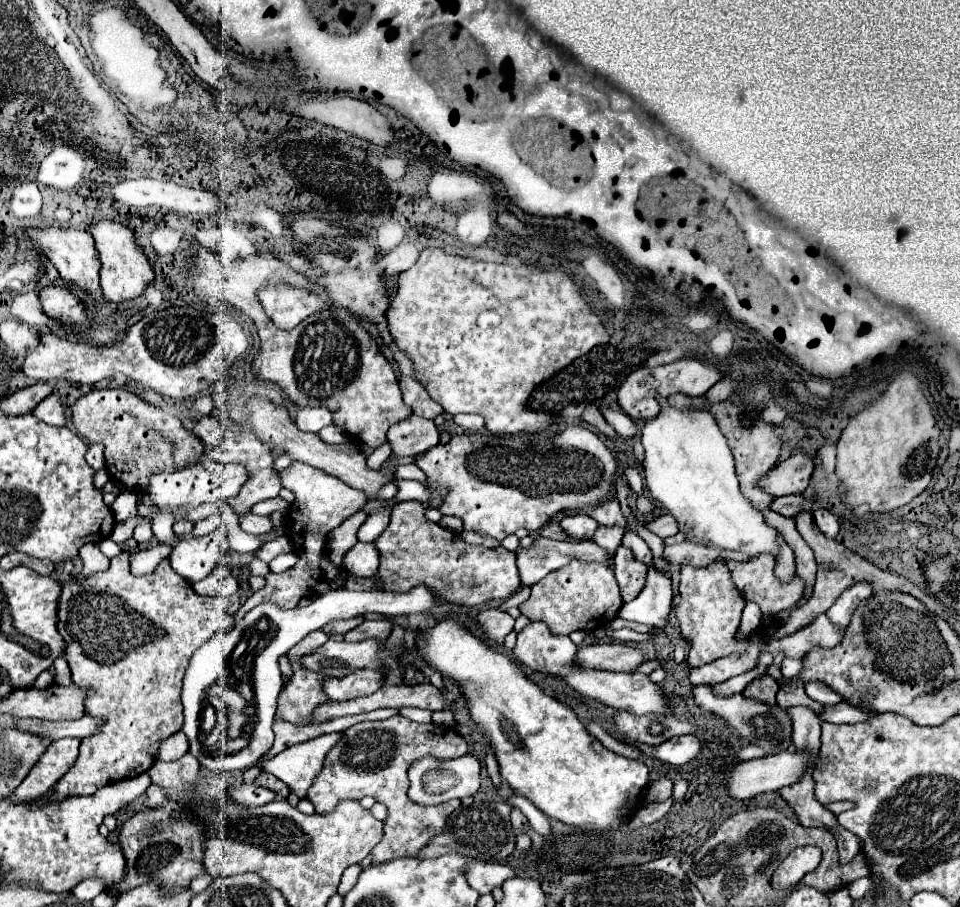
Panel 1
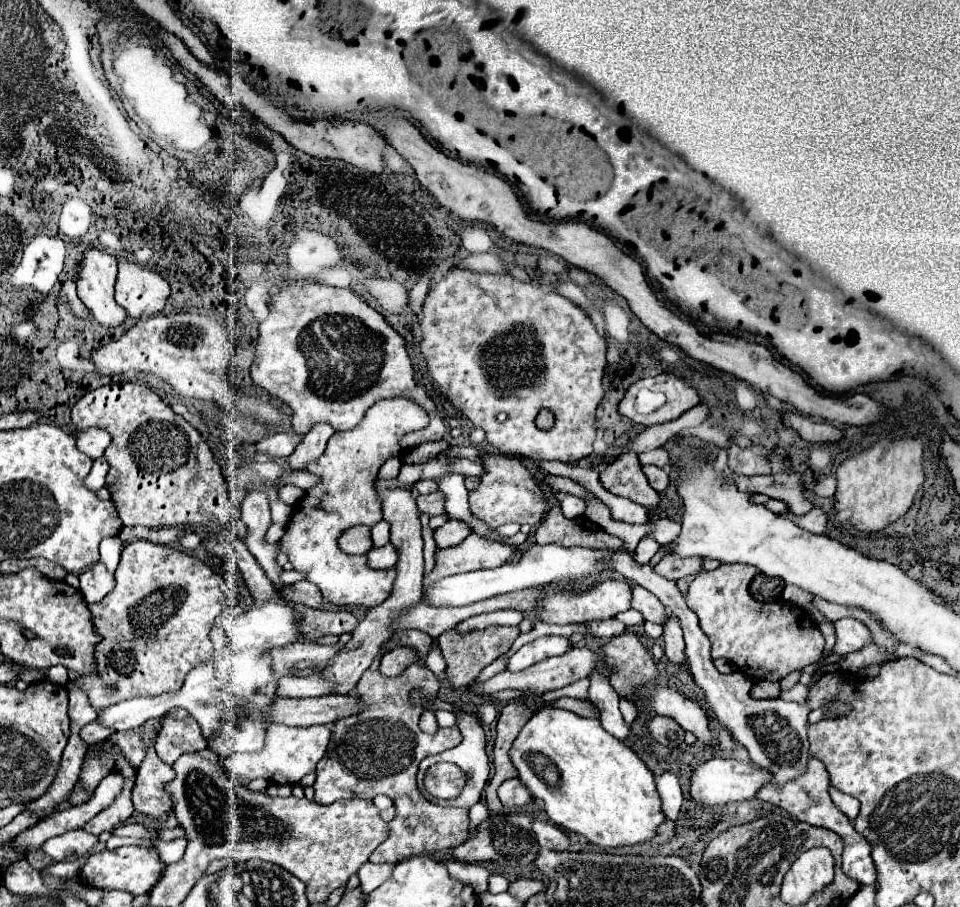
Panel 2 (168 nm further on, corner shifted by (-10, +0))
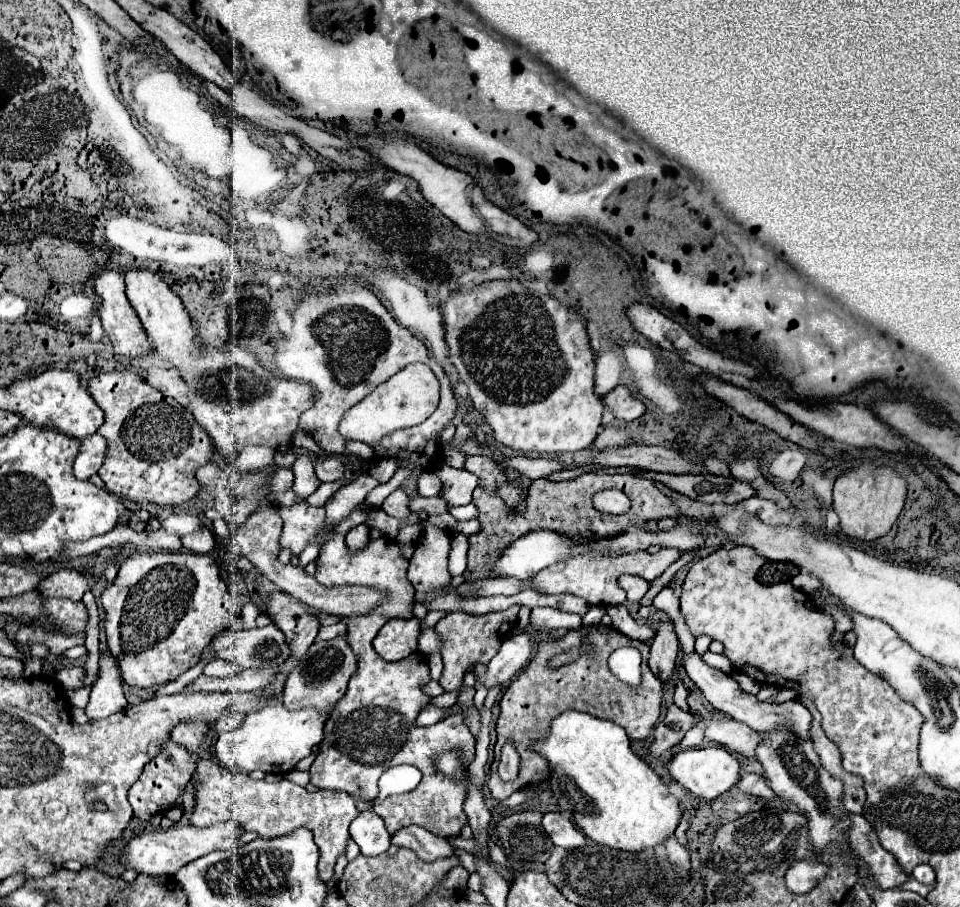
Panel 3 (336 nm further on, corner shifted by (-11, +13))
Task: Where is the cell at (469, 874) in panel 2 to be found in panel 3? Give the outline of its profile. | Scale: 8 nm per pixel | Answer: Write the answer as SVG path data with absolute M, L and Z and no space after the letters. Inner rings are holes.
M409 826L409 828L399 830L391 838L391 842L399 848L413 850L425 862L435 862L439 858L457 856L457 850L445 838L439 838L439 836L427 832L425 828L419 828L419 826Z

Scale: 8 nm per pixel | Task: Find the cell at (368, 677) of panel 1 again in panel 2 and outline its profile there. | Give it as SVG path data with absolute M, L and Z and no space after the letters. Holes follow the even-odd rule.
M282 677L276 687L278 697L318 697L330 691L332 683L318 677Z

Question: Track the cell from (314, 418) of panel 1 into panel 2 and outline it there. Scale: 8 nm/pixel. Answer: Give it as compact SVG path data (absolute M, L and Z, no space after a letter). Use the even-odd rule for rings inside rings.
M320 423L318 427L314 427L310 433L304 435L304 441L302 445L296 447L296 451L288 457L288 465L292 471L304 471L306 463L318 459L324 449L326 449L326 443L328 439L332 437L334 429L328 425L328 423Z

